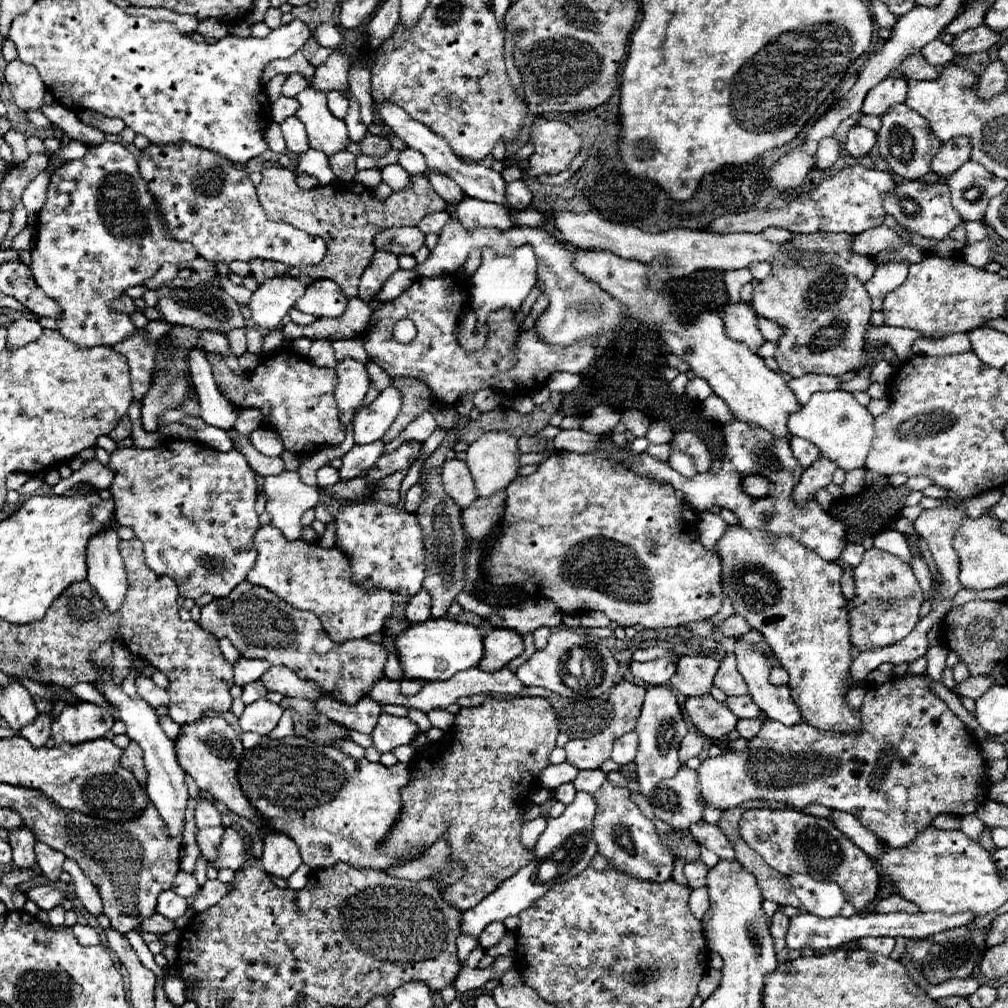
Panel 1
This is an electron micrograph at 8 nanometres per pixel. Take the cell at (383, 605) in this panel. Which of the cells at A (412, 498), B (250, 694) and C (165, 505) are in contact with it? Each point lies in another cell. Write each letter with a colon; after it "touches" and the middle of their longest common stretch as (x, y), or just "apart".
A: apart
B: apart
C: touches (256, 551)

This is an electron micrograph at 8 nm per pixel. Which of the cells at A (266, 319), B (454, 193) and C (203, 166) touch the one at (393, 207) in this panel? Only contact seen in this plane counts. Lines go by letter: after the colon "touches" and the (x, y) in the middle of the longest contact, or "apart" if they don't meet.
A: touches (288, 275)
B: touches (436, 191)
C: touches (292, 227)

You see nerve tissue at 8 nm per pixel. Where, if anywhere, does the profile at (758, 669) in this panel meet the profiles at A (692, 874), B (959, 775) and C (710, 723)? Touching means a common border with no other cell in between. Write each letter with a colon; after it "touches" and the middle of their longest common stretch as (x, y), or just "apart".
A: apart
B: touches (782, 723)
C: apart

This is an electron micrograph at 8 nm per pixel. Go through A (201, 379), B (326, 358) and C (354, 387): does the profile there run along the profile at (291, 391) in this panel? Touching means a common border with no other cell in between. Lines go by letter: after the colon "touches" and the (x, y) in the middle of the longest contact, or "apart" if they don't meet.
A: touches (217, 385)
B: touches (319, 366)
C: touches (335, 399)

